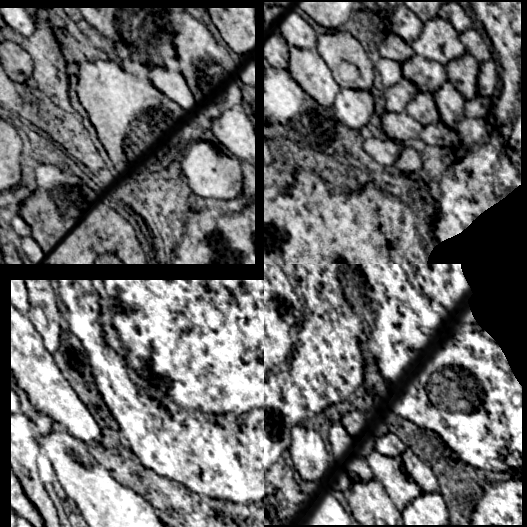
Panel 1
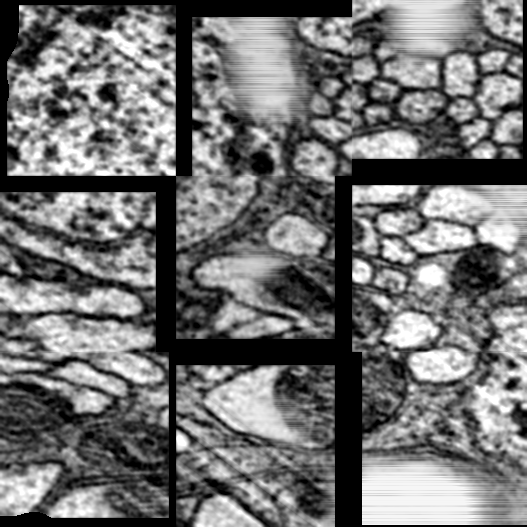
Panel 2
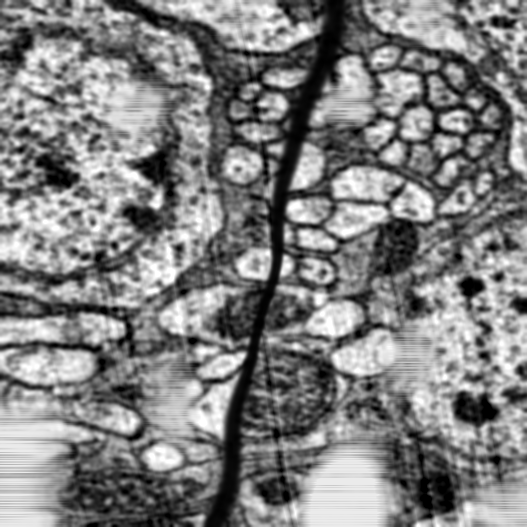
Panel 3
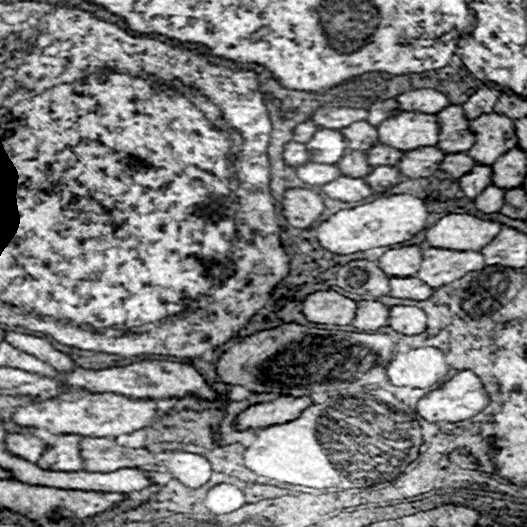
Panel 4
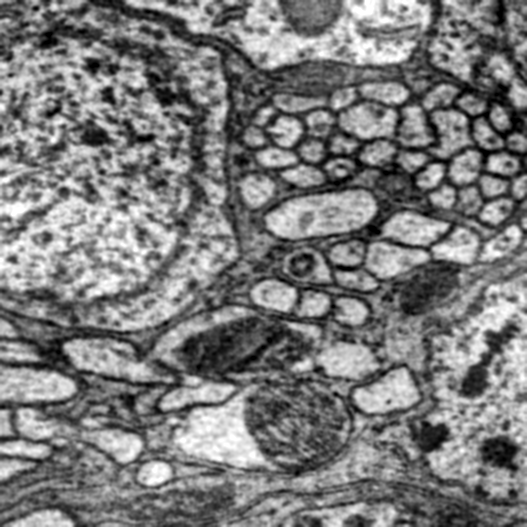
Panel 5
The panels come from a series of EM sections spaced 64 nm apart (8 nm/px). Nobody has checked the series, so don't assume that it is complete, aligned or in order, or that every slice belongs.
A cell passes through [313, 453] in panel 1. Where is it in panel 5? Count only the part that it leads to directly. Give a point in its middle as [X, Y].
[256, 190]

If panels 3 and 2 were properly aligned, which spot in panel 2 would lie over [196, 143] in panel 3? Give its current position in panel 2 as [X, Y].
[277, 134]

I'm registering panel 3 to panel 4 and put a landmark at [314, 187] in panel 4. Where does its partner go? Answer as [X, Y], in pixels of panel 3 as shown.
[261, 146]

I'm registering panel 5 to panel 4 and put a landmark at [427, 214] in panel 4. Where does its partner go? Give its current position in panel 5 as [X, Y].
[376, 207]

